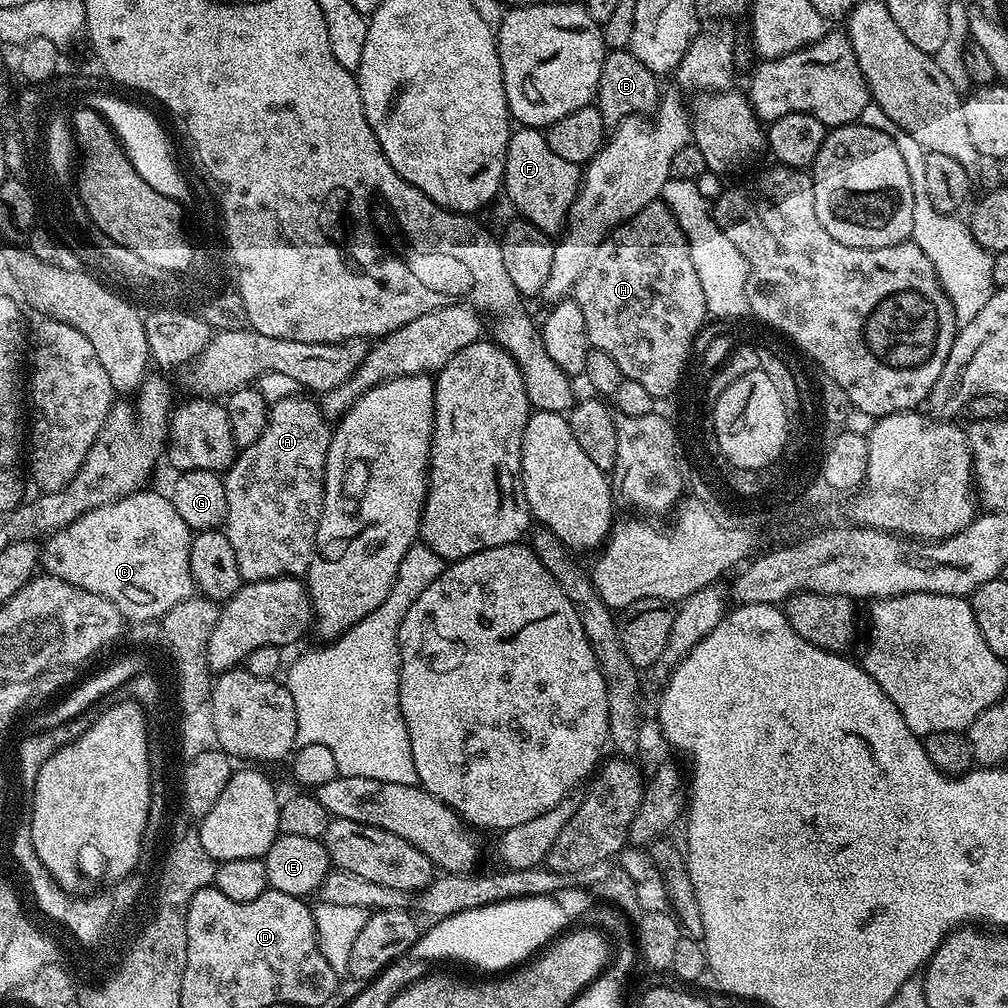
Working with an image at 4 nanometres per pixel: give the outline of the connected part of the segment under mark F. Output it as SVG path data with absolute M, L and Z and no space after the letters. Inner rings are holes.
M520 126L509 135L503 191L508 191L509 202L520 211L517 213L546 235L556 238L565 231L568 211L580 192L581 179L581 165L566 162L566 158L554 154L548 145L547 135L541 129Z

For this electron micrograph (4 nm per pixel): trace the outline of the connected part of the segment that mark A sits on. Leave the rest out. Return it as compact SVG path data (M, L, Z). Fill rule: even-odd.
M297 394L290 398L282 398L277 404L269 407L268 425L266 430L262 430L262 438L258 438L258 442L254 442L254 446L243 449L237 455L236 461L232 463L231 468L223 473L222 479L224 481L224 489L226 490L226 510L228 513L222 528L230 538L230 546L234 546L234 558L238 558L238 570L240 571L241 581L277 580L279 576L300 578L307 573L309 566L312 564L312 559L316 557L318 522L324 509L324 463L326 462L328 447L332 441L332 434L333 429L330 427L329 417L324 415L324 411L321 410L319 403L311 395Z

